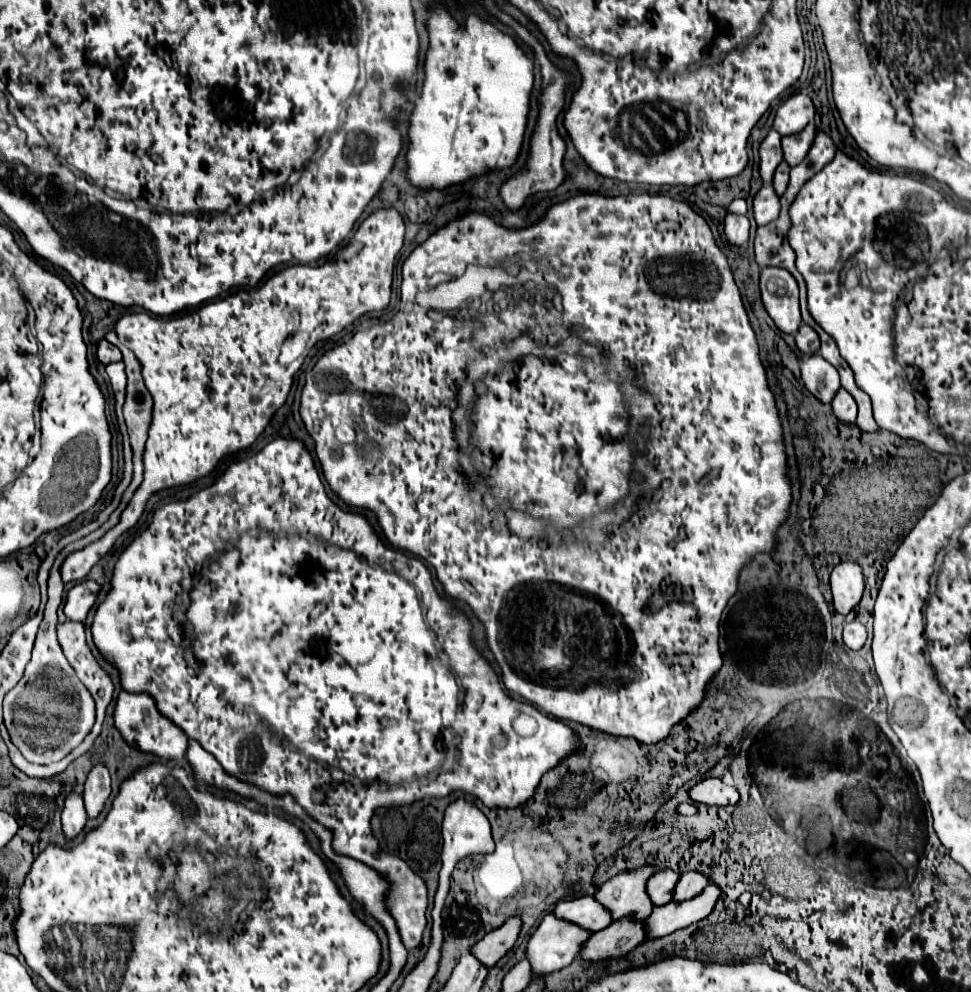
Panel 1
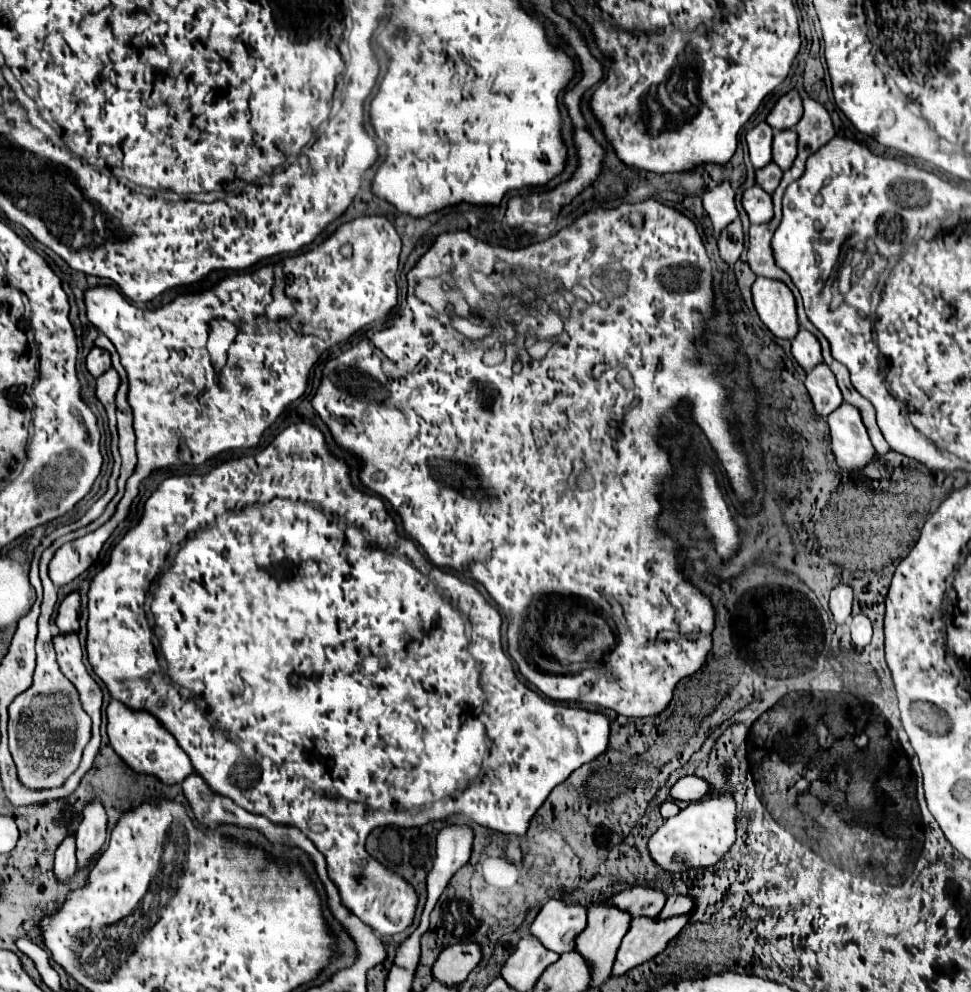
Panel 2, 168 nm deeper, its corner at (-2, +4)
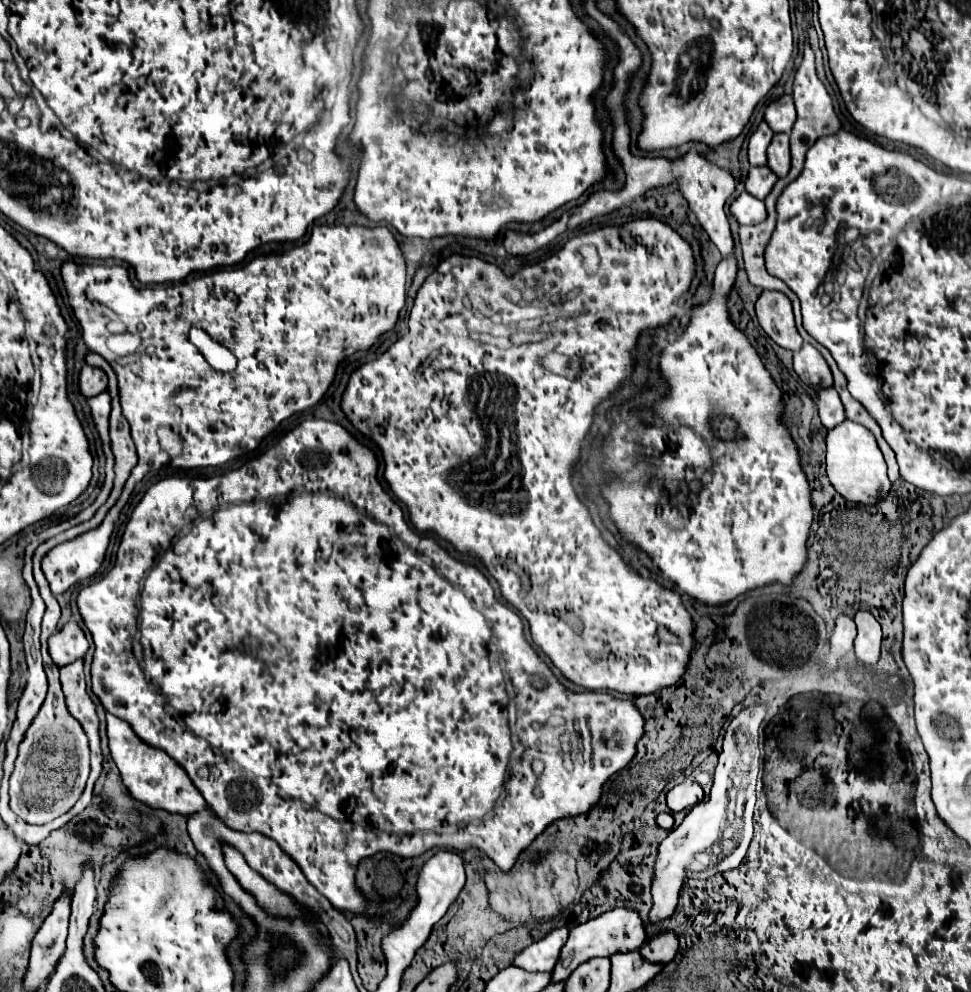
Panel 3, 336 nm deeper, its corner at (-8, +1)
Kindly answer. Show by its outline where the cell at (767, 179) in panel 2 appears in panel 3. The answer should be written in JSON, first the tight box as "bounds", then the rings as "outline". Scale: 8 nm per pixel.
{"bounds":[744,165,778,199],"outline":[[[766,165],[764,167],[752,167],[746,181],[744,181],[744,187],[756,199],[764,199],[776,181],[778,181],[778,177]]]}

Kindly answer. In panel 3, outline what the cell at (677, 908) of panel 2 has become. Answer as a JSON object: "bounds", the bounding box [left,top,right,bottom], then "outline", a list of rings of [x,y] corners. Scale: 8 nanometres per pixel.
{"bounds":[640,933,678,965],"outline":[[[660,933],[654,935],[648,945],[640,947],[640,955],[654,965],[668,965],[678,951],[678,939],[674,933]]]}

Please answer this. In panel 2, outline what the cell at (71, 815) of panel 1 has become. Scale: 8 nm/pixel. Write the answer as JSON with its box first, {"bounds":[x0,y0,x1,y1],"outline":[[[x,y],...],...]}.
{"bounds":[54,836,76,882],"outline":[[[66,836],[56,850],[54,872],[60,882],[66,882],[76,872],[76,836]]]}

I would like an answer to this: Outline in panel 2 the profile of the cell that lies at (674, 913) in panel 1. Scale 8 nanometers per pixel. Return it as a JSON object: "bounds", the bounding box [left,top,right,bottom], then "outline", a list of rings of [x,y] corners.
{"bounds":[612,914,692,974],"outline":[[[680,914],[666,920],[658,916],[634,918],[618,948],[612,974],[624,974],[632,966],[638,966],[638,962],[646,962],[654,958],[654,954],[660,954],[666,944],[690,922],[690,916],[692,914]]]}

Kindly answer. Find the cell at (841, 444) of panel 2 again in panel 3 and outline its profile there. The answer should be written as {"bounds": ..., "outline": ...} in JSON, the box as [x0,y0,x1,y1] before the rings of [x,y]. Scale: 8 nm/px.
{"bounds":[826,419,890,505],"outline":[[[848,419],[828,431],[826,435],[826,475],[832,487],[850,503],[876,505],[890,493],[890,481],[886,475],[886,463],[876,439],[862,425],[852,425]]]}

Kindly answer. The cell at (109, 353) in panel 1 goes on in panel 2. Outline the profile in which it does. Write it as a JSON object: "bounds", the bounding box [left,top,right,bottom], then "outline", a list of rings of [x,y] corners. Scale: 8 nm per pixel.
{"bounds":[86,348,112,376],"outline":[[[92,348],[88,358],[86,358],[86,366],[88,366],[92,376],[100,376],[100,374],[104,374],[112,366],[110,354],[106,350],[102,350],[102,348]]]}

